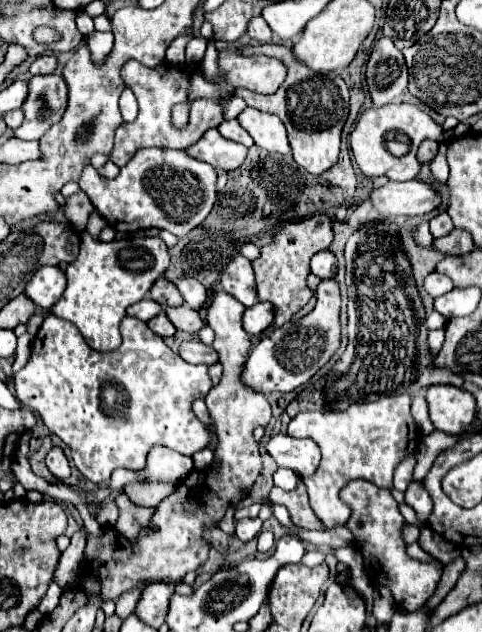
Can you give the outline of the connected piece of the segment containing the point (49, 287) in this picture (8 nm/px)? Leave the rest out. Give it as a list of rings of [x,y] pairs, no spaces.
[[[57,266],[39,268],[25,288],[25,294],[41,308],[51,308],[65,290],[65,272]]]

